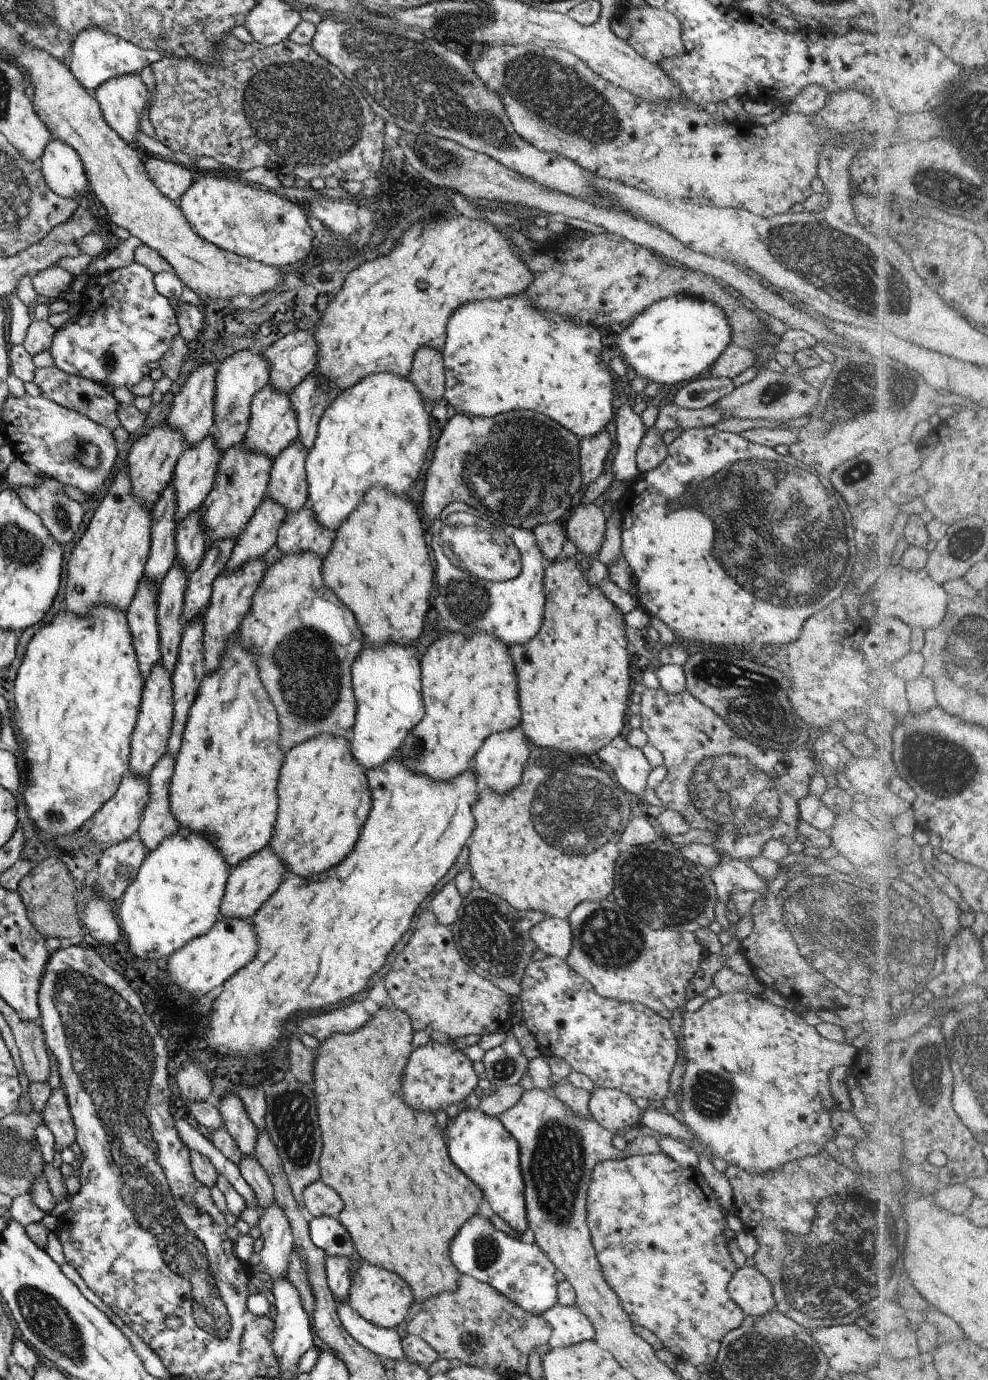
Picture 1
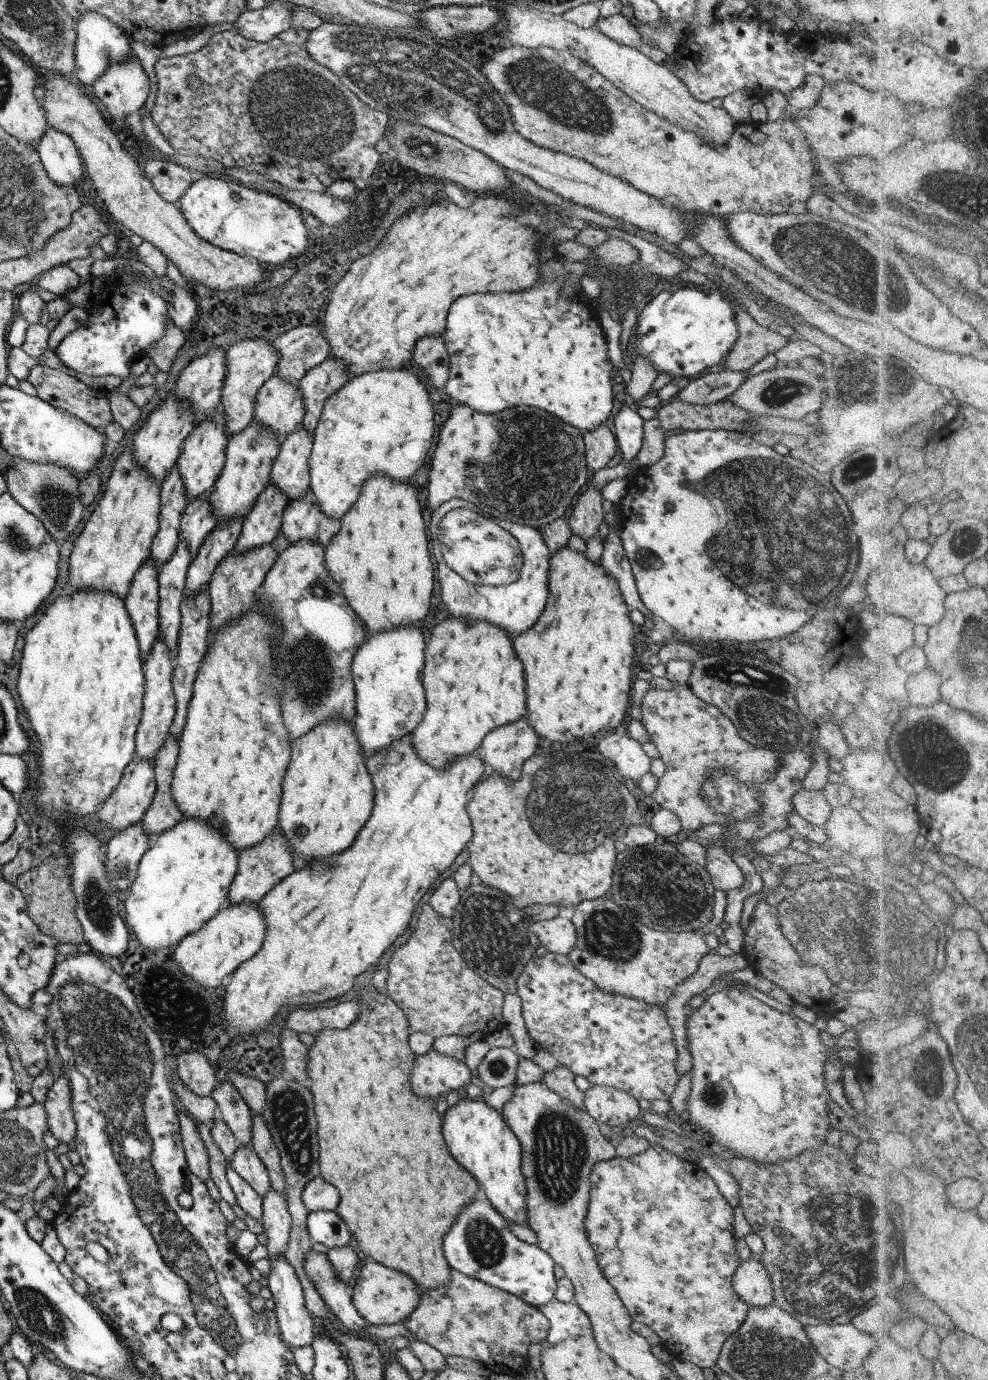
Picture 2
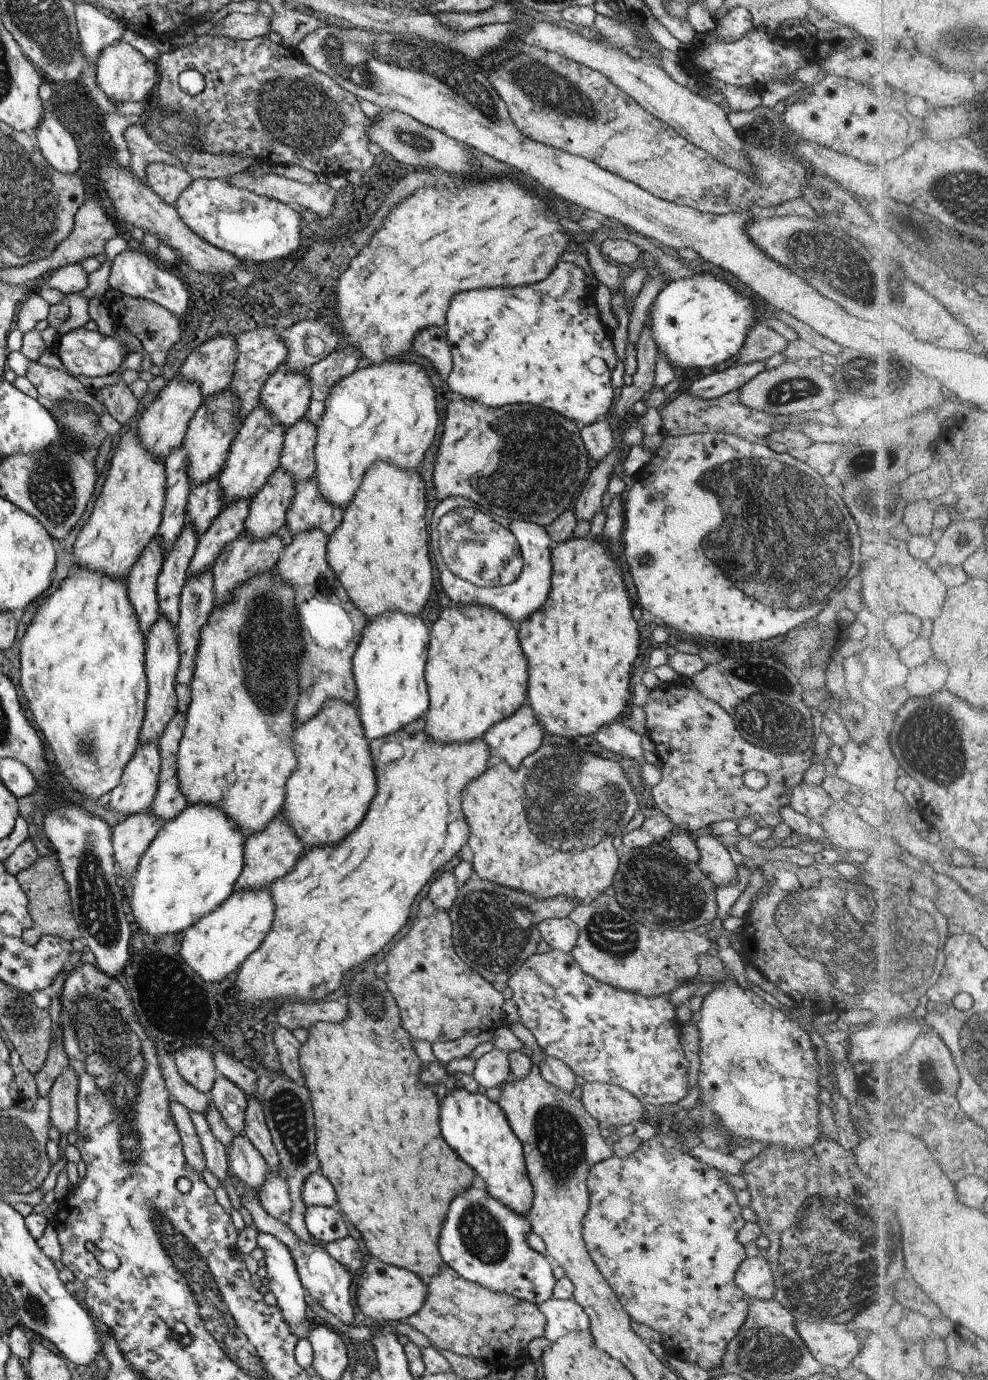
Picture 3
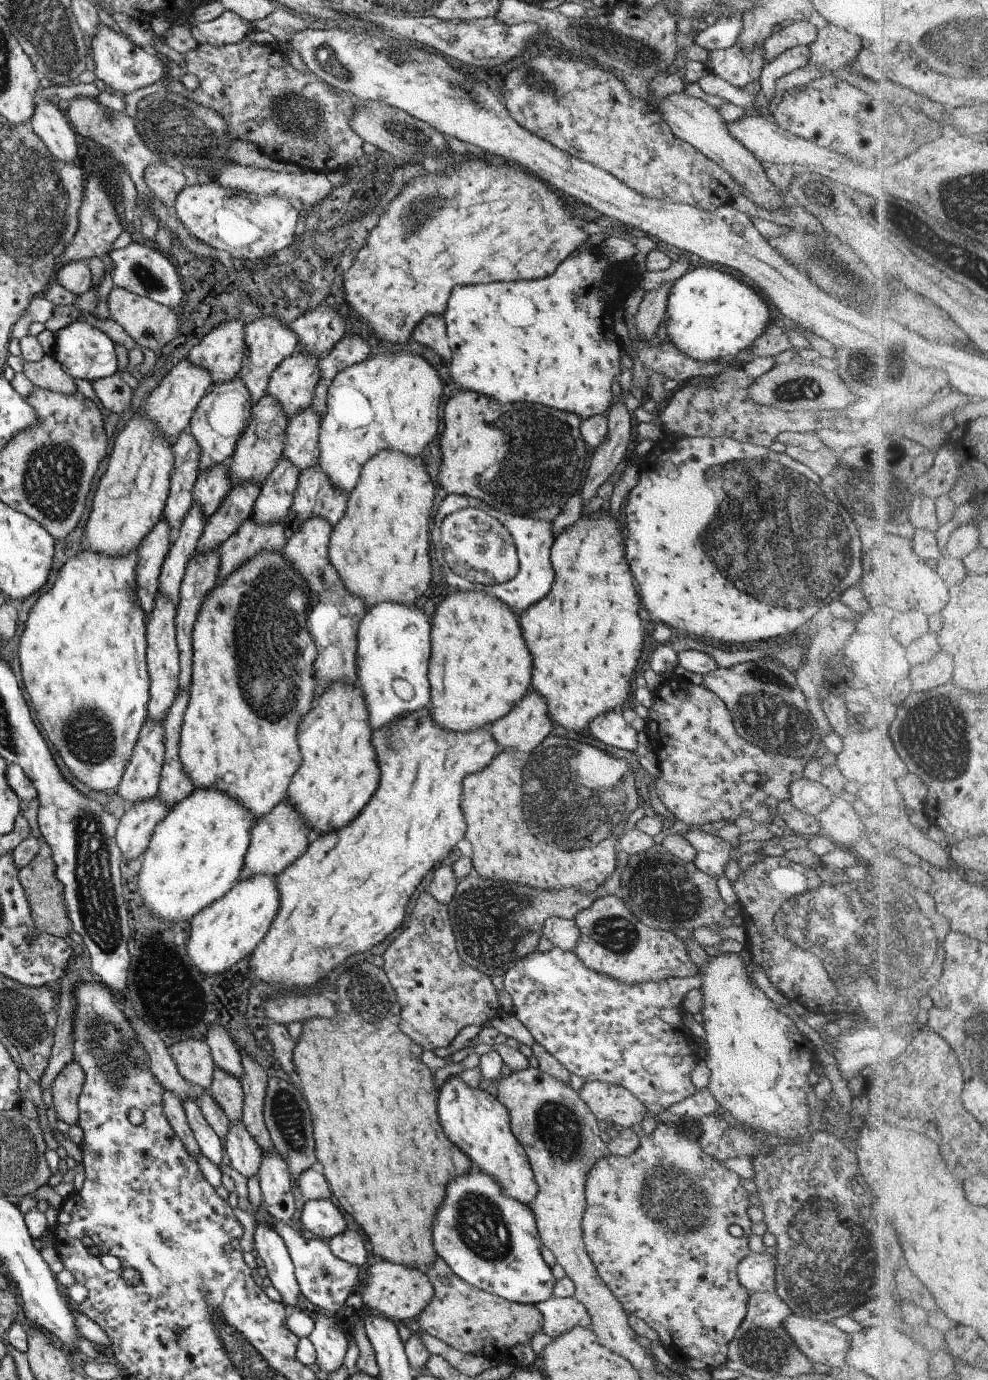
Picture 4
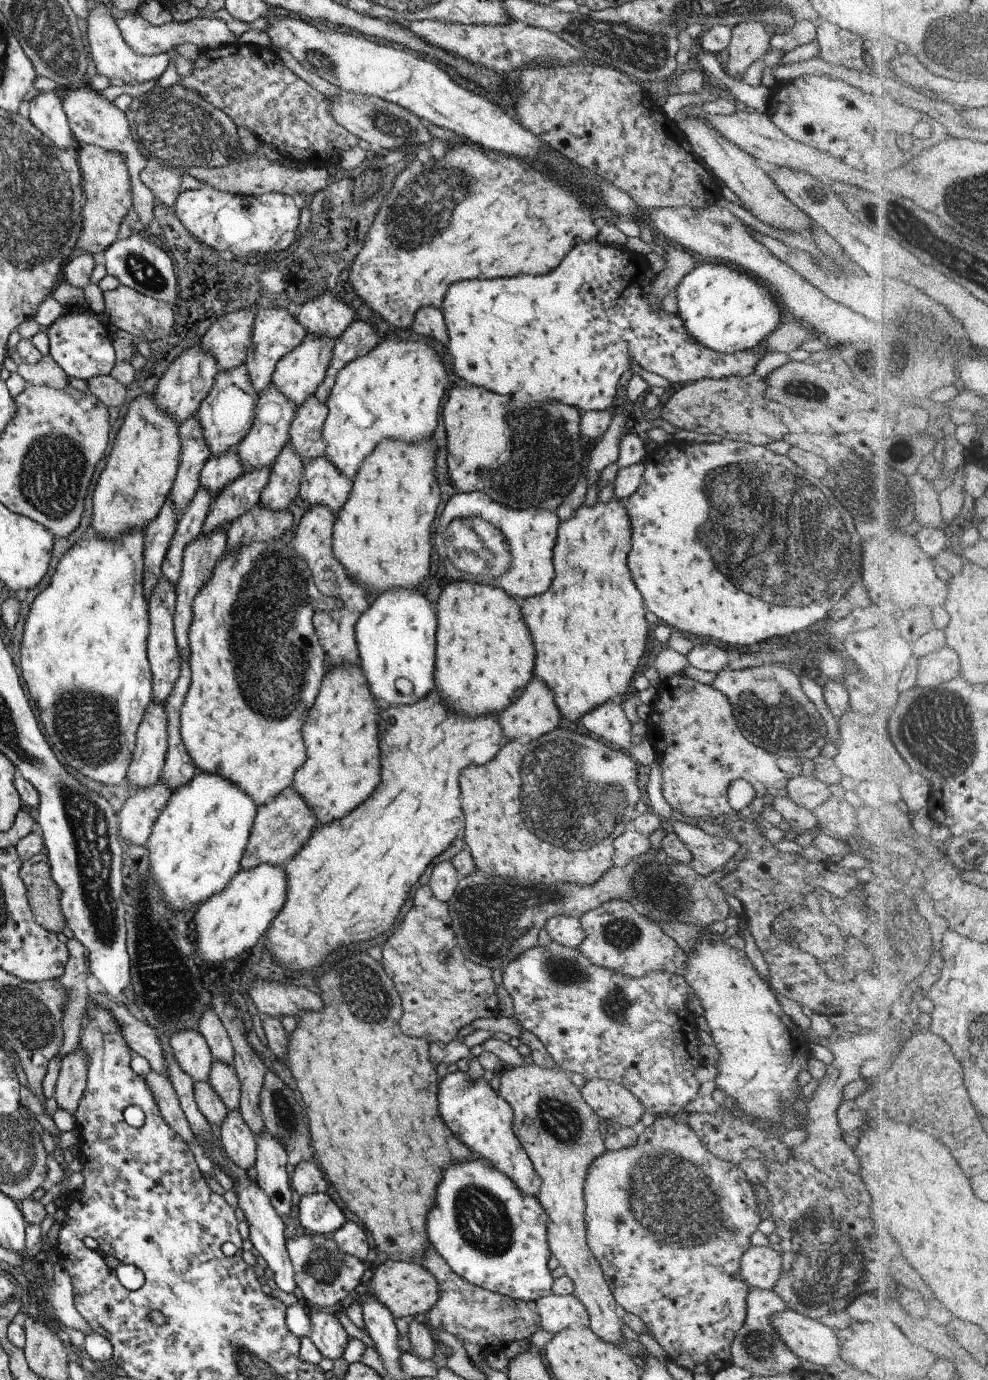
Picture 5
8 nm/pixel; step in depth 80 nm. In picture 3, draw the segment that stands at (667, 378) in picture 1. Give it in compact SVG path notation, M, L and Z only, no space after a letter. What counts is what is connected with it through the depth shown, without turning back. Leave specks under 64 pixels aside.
M707 268L698 269L693 276L670 280L649 306L650 334L656 350L665 354L665 361L671 368L681 367L684 372L690 368L711 368L729 360L733 354L738 354L750 327L760 319L749 297L746 290L731 287L718 276L711 275Z

